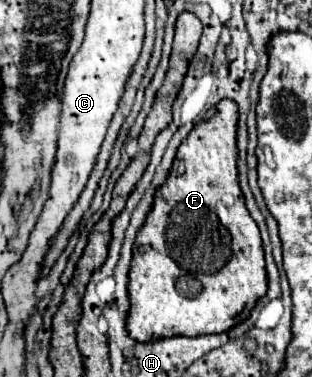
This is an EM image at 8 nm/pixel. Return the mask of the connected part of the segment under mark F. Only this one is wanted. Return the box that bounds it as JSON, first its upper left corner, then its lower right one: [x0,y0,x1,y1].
[127,99,267,341]

